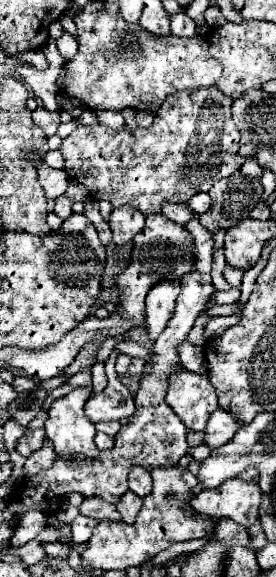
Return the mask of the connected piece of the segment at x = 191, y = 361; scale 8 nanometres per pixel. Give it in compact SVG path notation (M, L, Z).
M180 344L180 346L178 346L178 354L180 354L180 364L184 364L186 370L210 378L208 368L206 368L206 364L204 364L202 346L194 346L194 344L192 344L192 348L188 348L186 344Z

